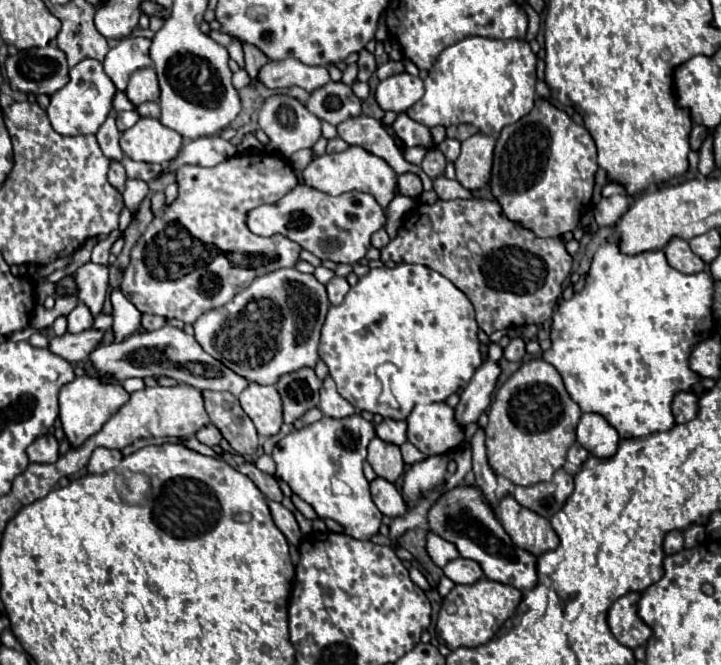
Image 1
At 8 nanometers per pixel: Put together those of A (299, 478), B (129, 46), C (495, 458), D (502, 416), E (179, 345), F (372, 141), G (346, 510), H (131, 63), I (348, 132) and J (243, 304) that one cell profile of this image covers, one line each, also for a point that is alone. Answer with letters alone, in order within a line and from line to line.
A G
B H
C D
E
F I
J

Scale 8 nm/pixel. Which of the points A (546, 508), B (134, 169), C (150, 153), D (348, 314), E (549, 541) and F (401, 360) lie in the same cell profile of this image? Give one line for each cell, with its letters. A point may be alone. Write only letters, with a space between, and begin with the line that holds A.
A
B
C
D F
E

